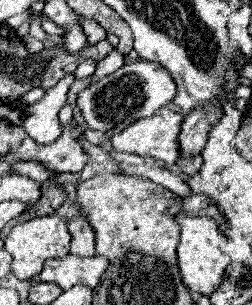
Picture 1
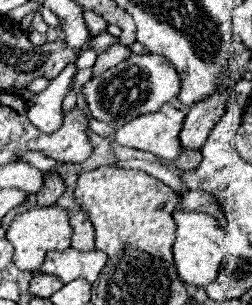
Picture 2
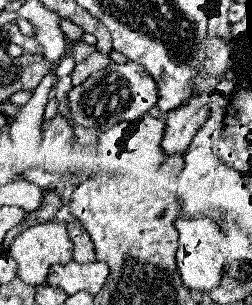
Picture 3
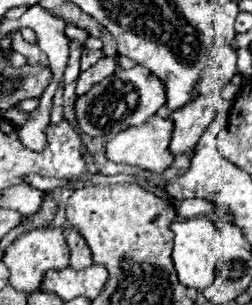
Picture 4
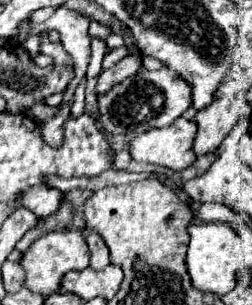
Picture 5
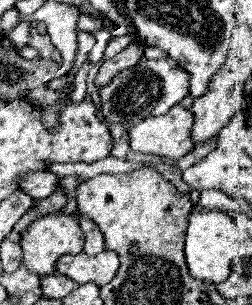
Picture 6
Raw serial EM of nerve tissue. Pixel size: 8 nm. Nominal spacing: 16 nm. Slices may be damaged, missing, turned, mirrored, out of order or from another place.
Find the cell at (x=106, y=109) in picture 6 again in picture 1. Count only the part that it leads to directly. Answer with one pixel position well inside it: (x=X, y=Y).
(x=138, y=90)

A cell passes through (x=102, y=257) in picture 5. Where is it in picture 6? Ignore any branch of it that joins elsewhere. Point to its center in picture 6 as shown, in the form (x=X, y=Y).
(x=95, y=240)

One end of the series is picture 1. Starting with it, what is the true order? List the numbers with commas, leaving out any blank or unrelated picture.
1, 2, 3, 4, 5, 6

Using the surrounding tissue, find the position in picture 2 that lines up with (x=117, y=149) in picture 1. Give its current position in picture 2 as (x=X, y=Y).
(x=118, y=142)

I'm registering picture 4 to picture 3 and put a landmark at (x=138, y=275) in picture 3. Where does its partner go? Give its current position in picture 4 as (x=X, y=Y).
(x=136, y=275)

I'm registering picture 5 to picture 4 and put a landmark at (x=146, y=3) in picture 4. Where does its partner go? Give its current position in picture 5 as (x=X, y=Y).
(x=172, y=3)

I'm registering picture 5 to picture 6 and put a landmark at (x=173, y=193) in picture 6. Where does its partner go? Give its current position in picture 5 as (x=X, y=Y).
(x=174, y=203)

